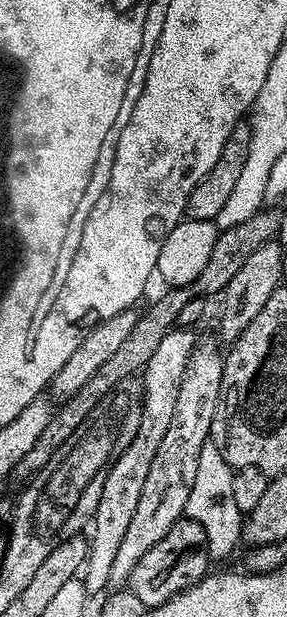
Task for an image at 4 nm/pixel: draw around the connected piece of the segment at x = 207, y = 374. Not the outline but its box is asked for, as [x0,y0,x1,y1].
[108,339,224,588]

